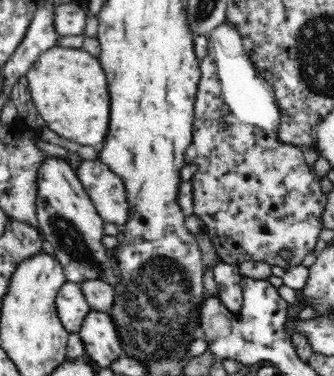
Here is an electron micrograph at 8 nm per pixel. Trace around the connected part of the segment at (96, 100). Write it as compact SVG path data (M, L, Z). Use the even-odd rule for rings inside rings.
M53 46L45 50L26 74L34 105L46 125L60 137L78 145L99 147L105 140L110 121L110 98L106 86L106 75L99 59L93 58L84 49Z

